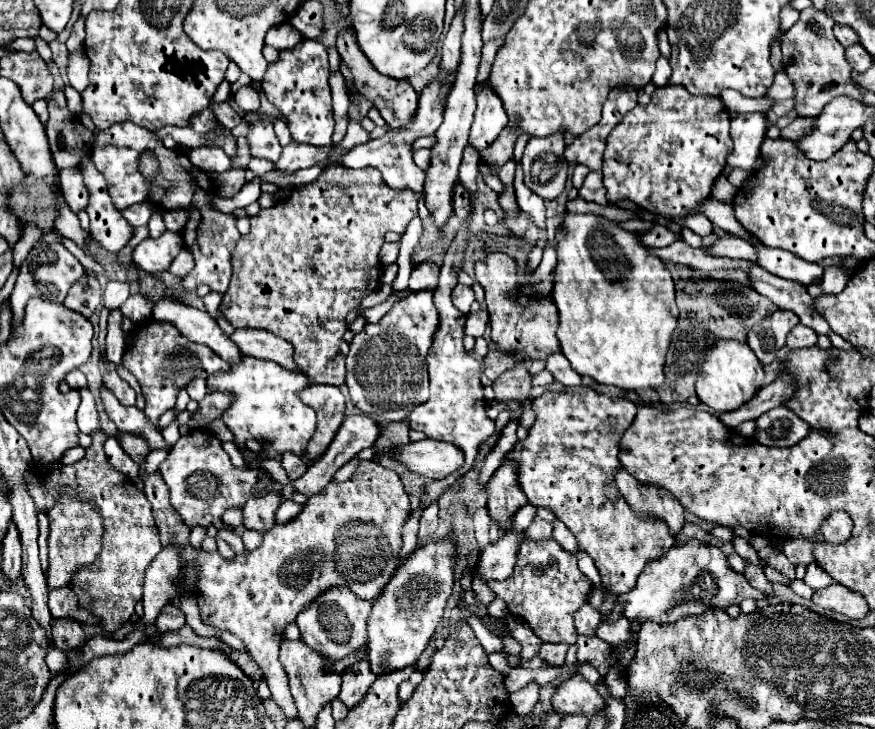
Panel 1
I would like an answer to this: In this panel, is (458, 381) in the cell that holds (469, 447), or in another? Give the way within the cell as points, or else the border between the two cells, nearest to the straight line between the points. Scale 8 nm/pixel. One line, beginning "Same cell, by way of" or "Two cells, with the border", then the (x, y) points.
Same cell, by way of (461, 415)

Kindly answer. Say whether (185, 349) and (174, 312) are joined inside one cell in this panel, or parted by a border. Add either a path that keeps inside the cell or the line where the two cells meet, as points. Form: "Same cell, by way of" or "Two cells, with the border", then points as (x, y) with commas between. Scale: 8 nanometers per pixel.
Two cells, with the border (152, 317), (156, 320), (167, 321), (167, 323), (173, 324), (181, 332), (181, 335), (194, 342), (209, 346), (222, 360), (229, 362), (231, 365)

